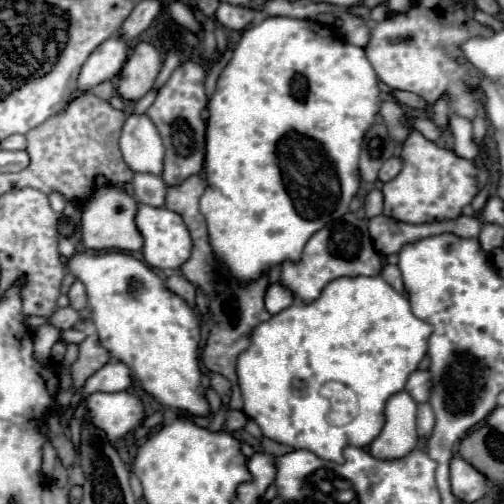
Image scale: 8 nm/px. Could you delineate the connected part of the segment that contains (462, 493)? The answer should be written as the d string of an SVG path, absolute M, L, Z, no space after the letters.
M453 457L451 459L451 489L459 501L473 503L485 495L487 479L475 467L471 467L465 459Z

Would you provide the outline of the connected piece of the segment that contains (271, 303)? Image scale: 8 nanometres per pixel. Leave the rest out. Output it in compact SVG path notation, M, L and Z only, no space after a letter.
M279 283L271 285L271 287L267 289L267 293L265 293L265 305L267 305L267 311L269 311L271 315L287 309L291 303L293 303L291 291L287 291L287 289L285 289L283 285L279 285Z

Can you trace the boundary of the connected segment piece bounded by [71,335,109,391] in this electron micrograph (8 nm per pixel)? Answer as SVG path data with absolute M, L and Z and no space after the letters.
M85 337L85 341L79 345L79 357L71 367L71 391L77 391L85 385L85 381L101 369L109 361L107 351L99 345L97 337Z

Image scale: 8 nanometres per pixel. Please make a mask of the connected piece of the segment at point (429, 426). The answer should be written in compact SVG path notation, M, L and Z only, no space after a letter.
M421 403L417 407L417 431L421 437L429 437L431 431L433 431L433 425L435 425L435 415L431 411L431 405L429 403Z

